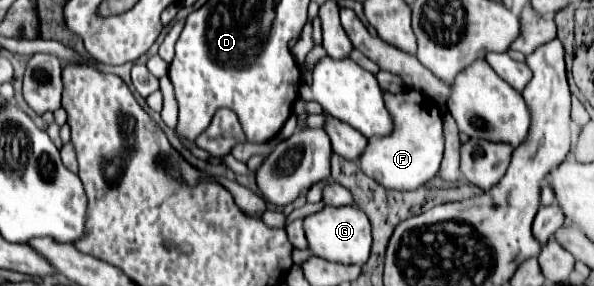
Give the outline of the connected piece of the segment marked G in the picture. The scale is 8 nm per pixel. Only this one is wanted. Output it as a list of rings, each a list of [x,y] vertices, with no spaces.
[[[325,207],[323,211],[305,217],[305,235],[309,241],[309,249],[315,257],[345,263],[345,265],[365,265],[371,251],[371,223],[367,215],[355,207]]]

